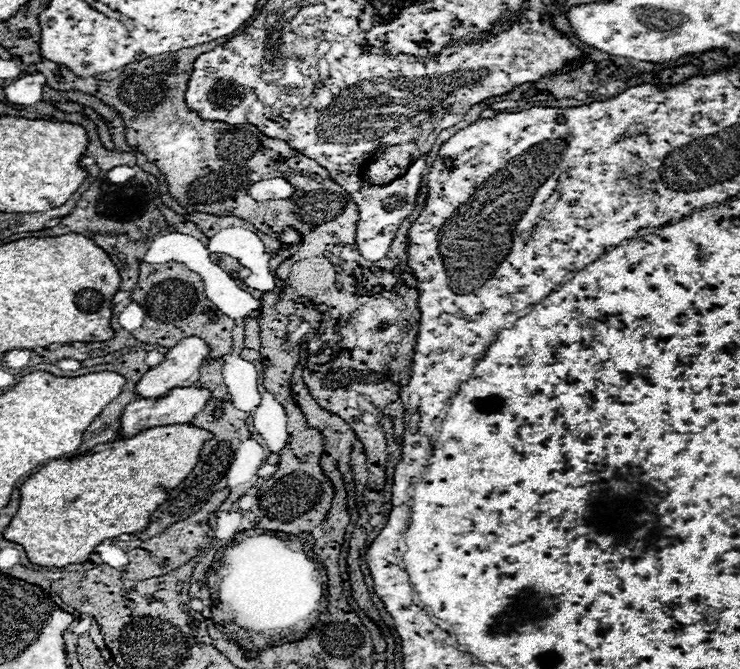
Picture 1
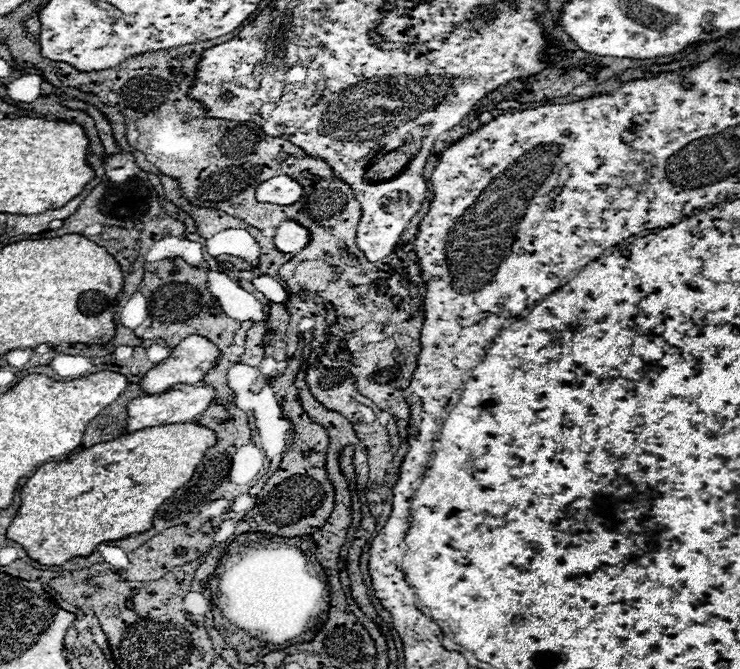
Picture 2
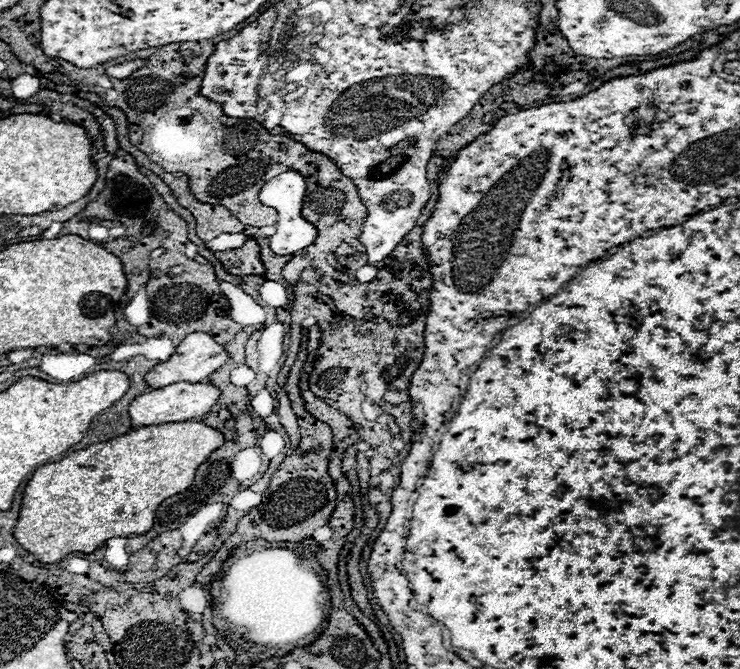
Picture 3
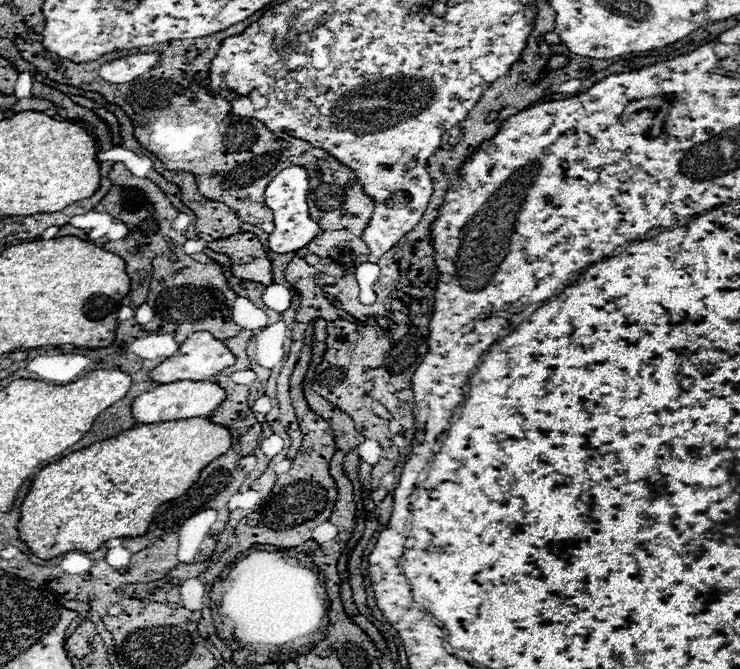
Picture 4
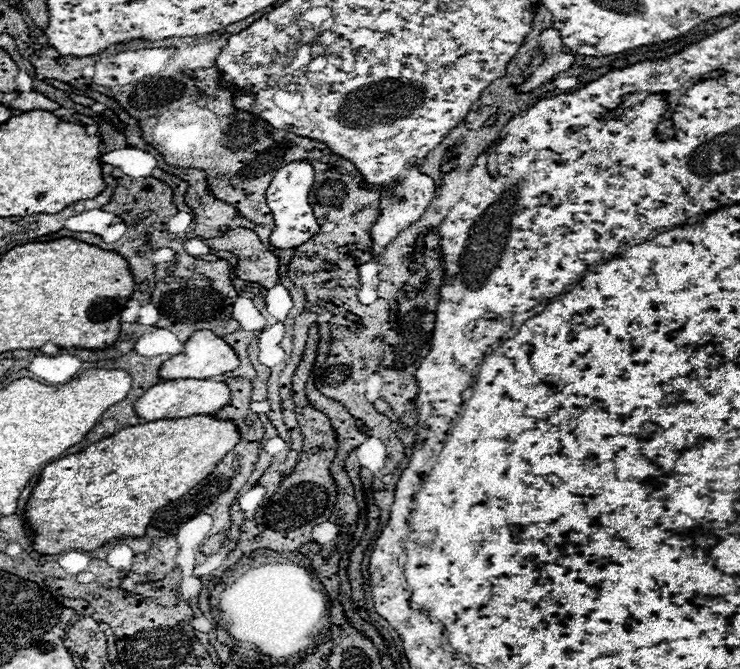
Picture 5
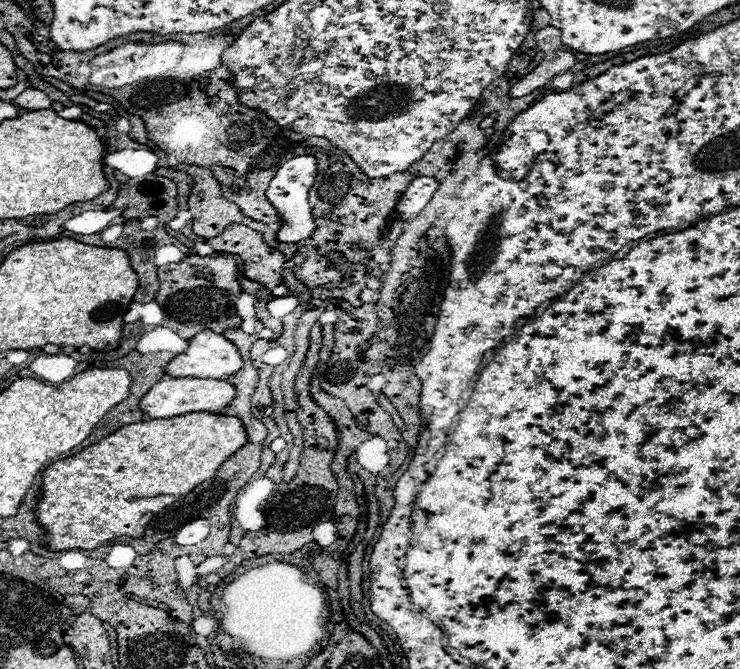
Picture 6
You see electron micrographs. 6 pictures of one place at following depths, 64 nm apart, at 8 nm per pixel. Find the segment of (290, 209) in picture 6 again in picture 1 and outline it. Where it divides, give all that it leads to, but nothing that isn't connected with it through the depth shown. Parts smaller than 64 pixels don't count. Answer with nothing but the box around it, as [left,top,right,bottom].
[248,178,302,246]

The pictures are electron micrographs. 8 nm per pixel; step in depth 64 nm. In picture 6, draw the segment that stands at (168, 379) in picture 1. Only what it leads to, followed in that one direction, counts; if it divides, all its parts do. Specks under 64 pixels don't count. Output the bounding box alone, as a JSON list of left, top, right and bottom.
[166,330,242,380]

